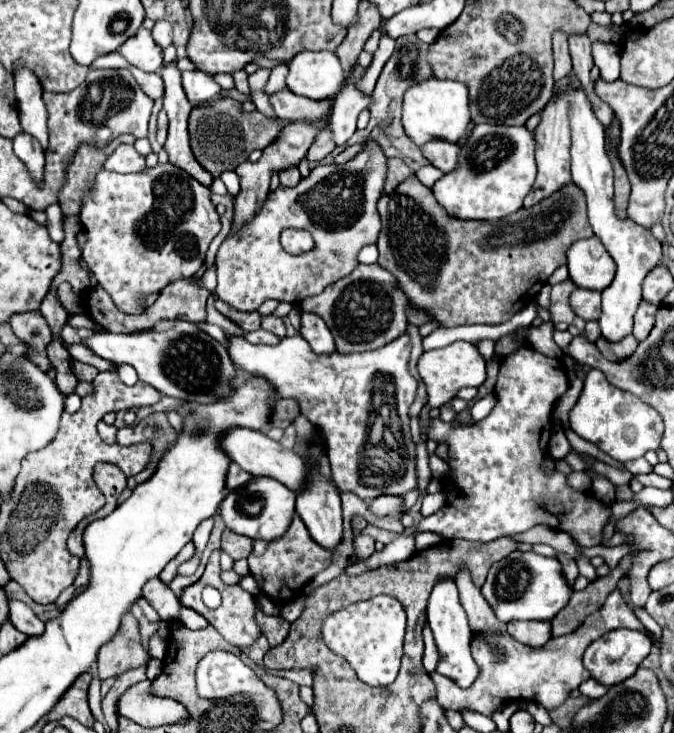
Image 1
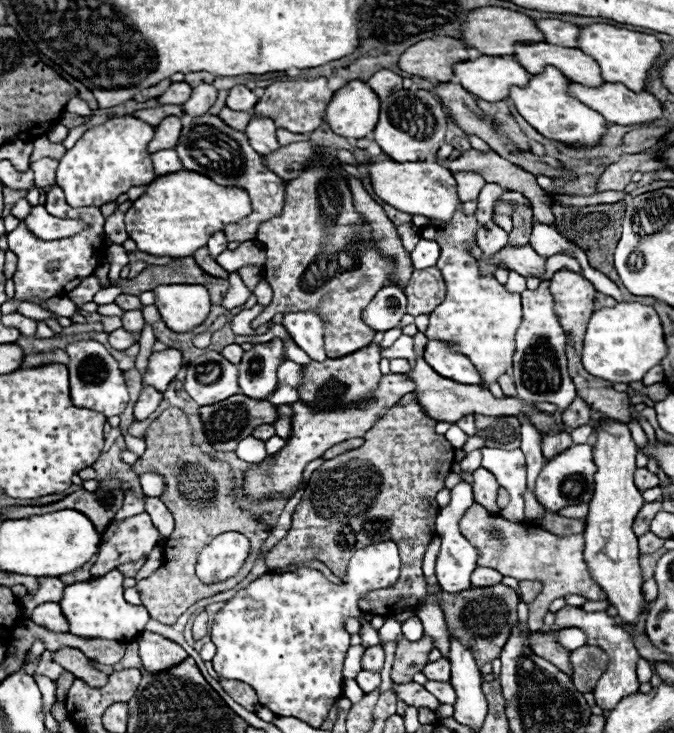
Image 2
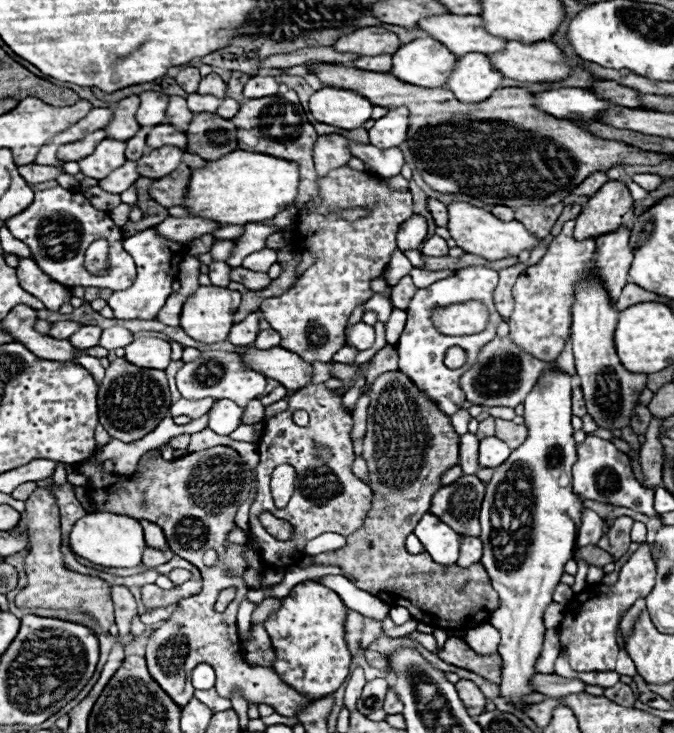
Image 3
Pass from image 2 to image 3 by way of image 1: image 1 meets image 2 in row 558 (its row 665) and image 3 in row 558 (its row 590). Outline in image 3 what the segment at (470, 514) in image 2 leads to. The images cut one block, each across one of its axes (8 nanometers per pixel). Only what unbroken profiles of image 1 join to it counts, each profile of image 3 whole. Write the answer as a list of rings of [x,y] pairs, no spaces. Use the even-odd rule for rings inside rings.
[[[620,516],[618,520],[614,520],[610,530],[598,542],[598,546],[614,558],[614,562],[620,560],[626,554],[628,546],[630,546],[630,528],[632,528],[632,524],[634,524],[634,520],[630,516]]]

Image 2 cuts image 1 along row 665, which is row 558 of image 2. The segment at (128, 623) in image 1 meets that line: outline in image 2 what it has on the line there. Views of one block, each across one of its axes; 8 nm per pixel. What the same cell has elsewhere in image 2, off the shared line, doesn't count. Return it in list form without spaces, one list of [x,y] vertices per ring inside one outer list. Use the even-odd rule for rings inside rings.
[[[146,512],[124,518],[120,524],[114,522],[102,532],[98,560],[90,572],[92,576],[102,576],[120,564],[148,558],[150,552],[164,542],[166,538],[154,528]]]

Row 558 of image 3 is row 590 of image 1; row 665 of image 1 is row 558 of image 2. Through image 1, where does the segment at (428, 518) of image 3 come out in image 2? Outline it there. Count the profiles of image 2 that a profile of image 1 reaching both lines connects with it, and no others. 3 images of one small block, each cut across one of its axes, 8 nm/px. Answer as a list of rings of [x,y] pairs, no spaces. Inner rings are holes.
[[[464,480],[460,484],[456,484],[450,490],[450,498],[452,498],[450,504],[446,508],[442,508],[436,518],[436,533],[441,539],[440,554],[438,554],[438,560],[436,560],[436,578],[440,580],[440,586],[446,592],[456,594],[456,592],[462,592],[462,590],[466,590],[470,586],[470,574],[476,568],[476,556],[478,556],[478,552],[470,546],[470,542],[458,530],[458,520],[460,520],[462,514],[474,503],[470,484],[464,482]]]

